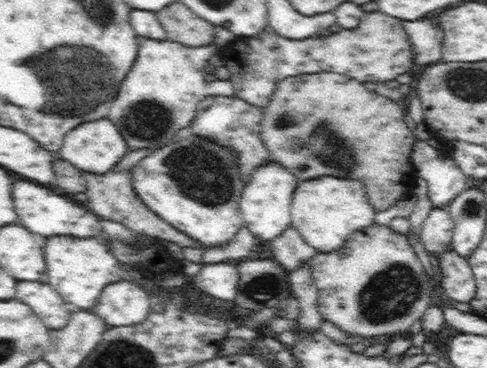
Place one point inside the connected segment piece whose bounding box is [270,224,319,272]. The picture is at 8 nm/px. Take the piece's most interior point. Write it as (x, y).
(289, 249)

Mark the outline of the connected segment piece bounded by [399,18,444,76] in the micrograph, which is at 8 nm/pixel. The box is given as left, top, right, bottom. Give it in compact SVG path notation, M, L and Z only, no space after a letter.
M400 18L399 21L405 28L406 35L408 35L412 46L413 76L420 72L421 69L442 61L441 49L444 34L440 32L438 26L435 26L433 20L402 20Z

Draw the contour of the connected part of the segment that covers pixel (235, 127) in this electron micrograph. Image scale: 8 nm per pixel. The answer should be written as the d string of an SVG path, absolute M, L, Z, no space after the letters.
M210 96L200 104L197 116L192 120L189 127L192 132L200 137L210 137L210 139L218 141L220 145L232 147L238 153L240 173L246 182L252 170L262 161L271 158L269 150L263 145L258 133L258 124L262 117L262 108L251 106L238 96Z

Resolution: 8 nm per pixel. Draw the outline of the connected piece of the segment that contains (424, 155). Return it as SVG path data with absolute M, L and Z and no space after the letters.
M415 140L411 161L417 177L423 178L428 185L427 193L434 208L446 206L466 189L468 176L450 151L434 149L426 140Z

